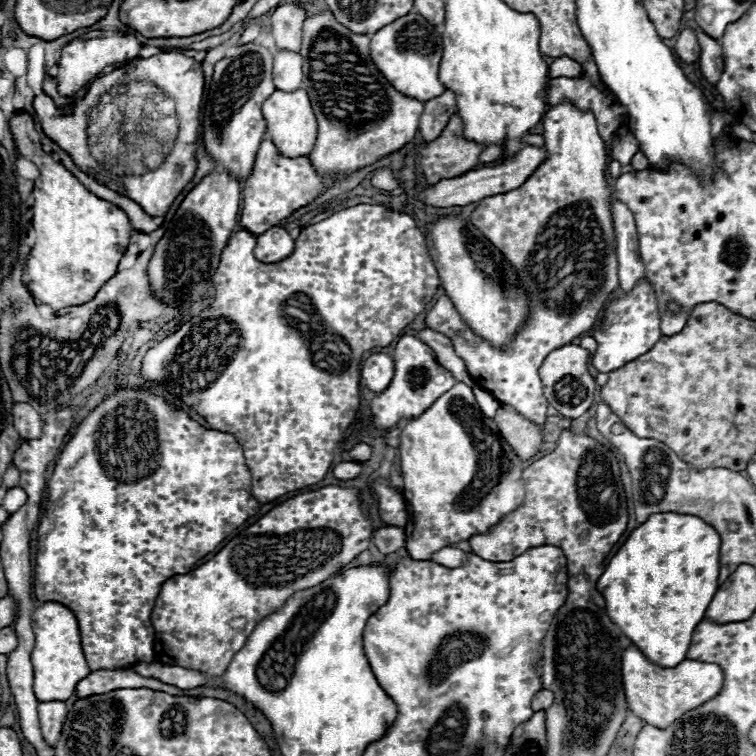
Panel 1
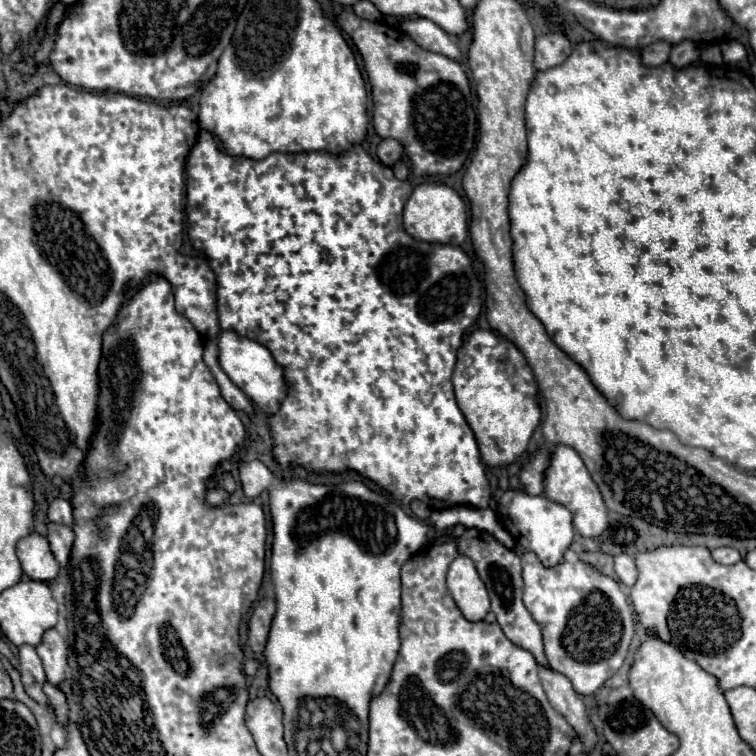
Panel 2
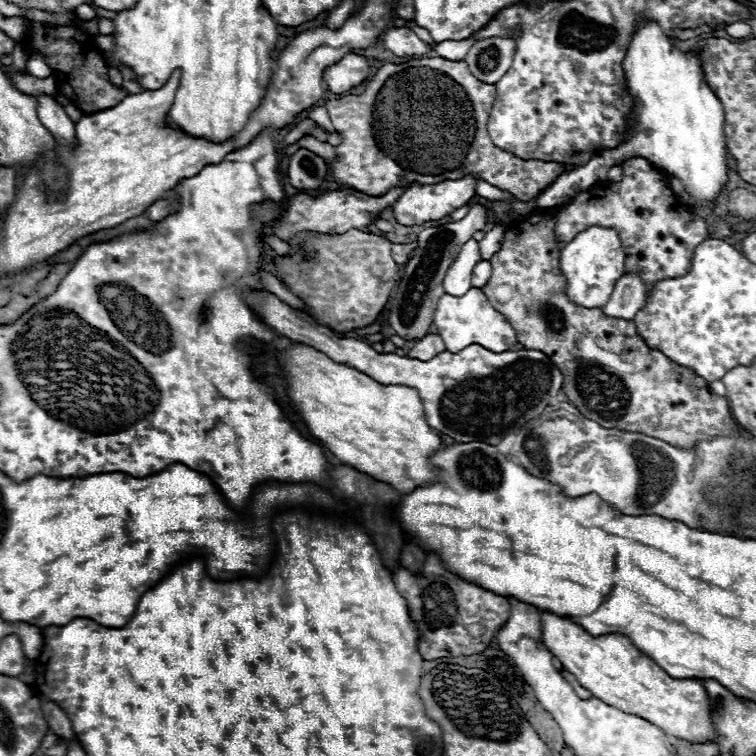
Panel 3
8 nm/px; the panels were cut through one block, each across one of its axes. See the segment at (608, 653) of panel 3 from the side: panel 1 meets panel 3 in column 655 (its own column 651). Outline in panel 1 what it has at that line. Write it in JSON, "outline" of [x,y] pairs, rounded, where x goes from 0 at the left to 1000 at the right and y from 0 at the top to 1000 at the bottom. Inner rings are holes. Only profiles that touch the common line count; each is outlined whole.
{"outline":[[[839,852],[823,865],[823,905],[831,937],[854,958],[868,958],[870,963],[889,958],[889,952],[897,952],[905,942],[910,942],[910,937],[923,937],[931,931],[931,926],[947,921],[947,915],[955,910],[955,902],[958,892],[950,878],[905,873],[894,884],[873,884],[862,878]]]}

